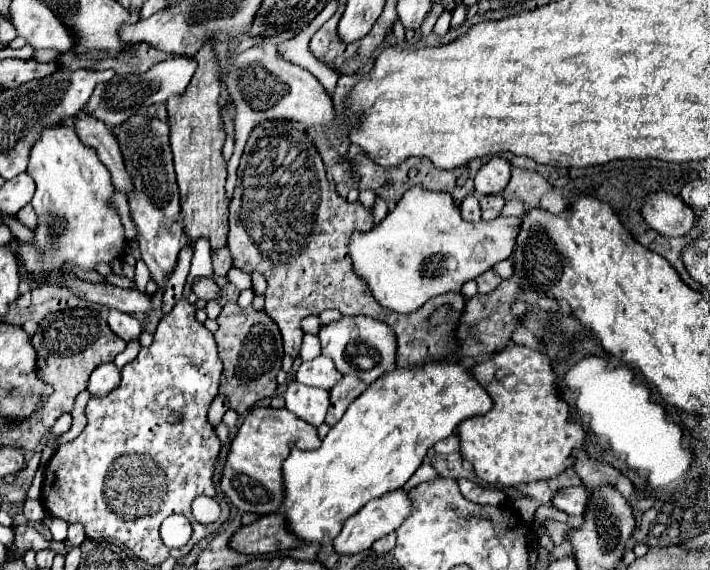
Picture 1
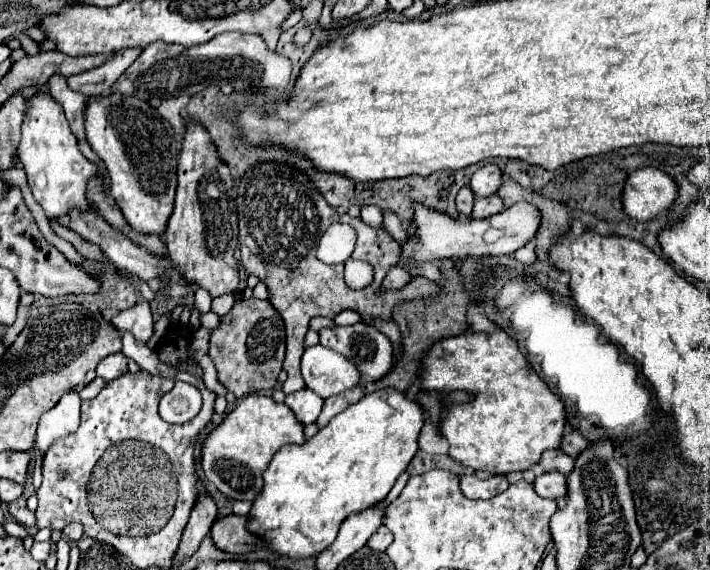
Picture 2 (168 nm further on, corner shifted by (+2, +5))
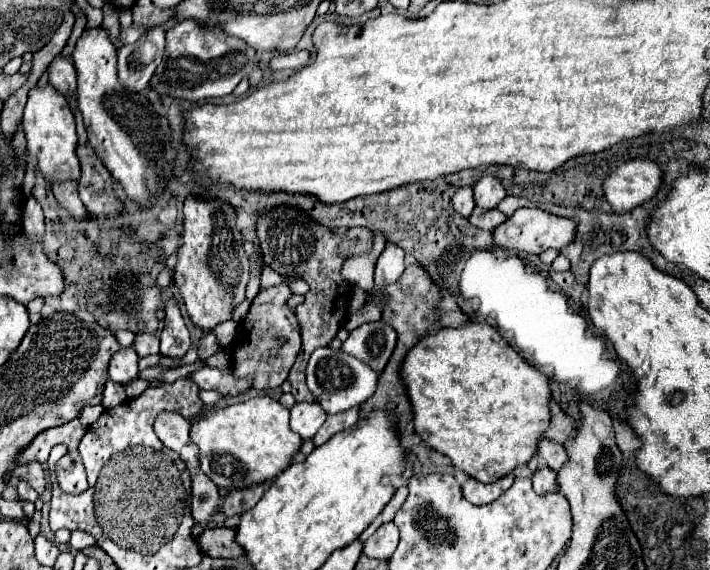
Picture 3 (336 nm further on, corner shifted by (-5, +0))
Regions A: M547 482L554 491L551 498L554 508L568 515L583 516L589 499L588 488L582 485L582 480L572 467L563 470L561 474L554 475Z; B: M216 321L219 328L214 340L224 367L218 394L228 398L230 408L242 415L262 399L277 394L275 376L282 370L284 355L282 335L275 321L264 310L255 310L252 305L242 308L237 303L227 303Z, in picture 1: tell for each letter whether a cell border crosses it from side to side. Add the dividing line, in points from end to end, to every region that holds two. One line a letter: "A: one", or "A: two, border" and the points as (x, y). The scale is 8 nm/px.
A: two, border (581, 485), (560, 486), (554, 491)
B: one

